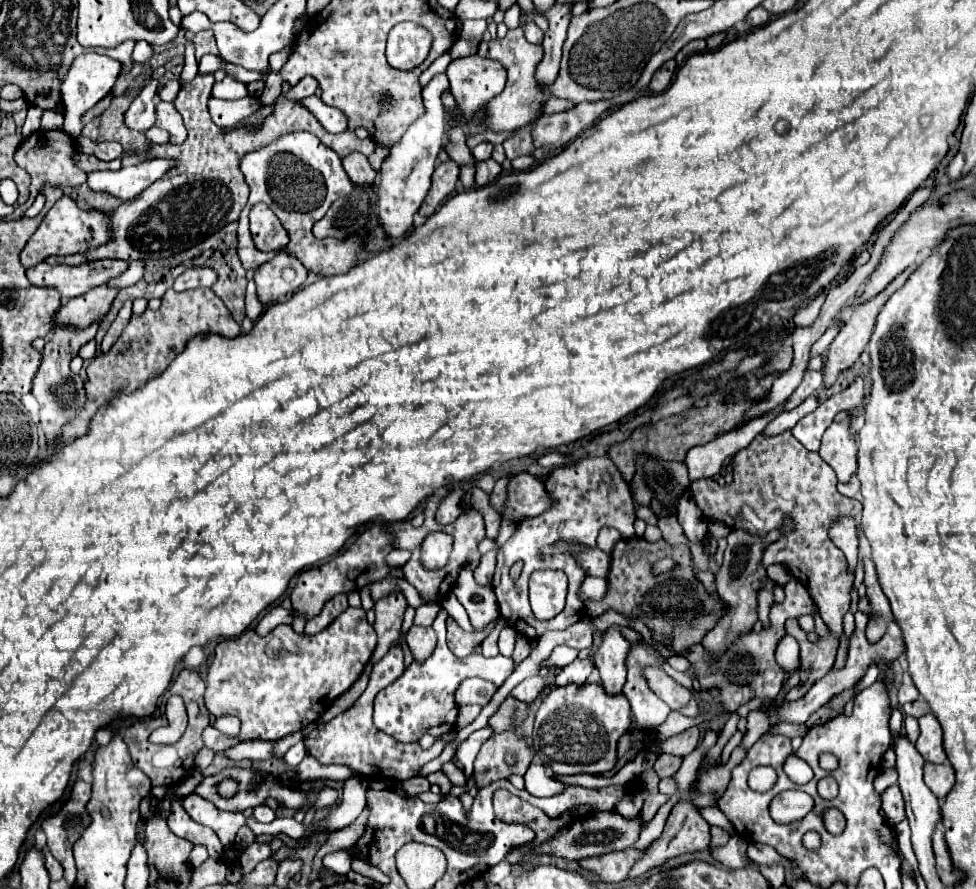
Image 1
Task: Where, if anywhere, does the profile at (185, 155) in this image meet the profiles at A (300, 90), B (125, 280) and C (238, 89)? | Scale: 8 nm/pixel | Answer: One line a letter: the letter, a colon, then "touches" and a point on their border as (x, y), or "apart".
A: touches (287, 99)
B: touches (137, 259)
C: touches (211, 88)

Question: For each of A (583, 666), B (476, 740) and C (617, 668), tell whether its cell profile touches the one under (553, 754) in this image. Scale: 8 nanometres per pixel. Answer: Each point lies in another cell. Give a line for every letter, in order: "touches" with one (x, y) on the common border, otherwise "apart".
A: touches (569, 683)
B: apart
C: touches (608, 693)

